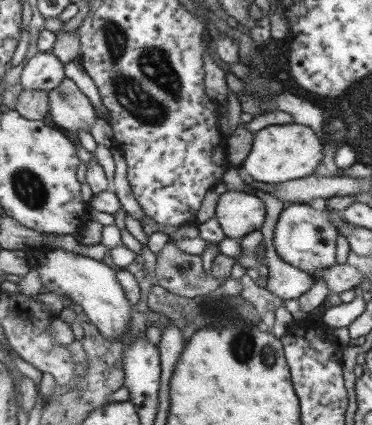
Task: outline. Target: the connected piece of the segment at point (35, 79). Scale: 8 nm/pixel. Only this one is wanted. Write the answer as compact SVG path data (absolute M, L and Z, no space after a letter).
M38 53L23 67L21 84L25 89L49 91L65 78L65 63L51 53Z

